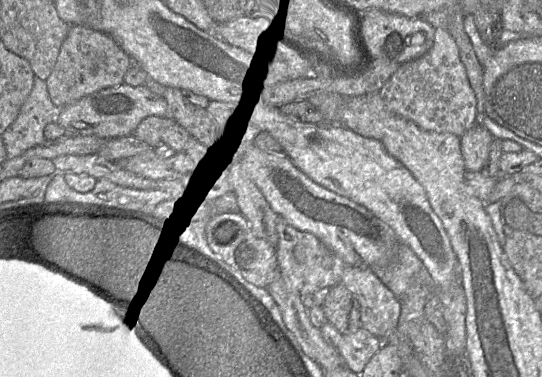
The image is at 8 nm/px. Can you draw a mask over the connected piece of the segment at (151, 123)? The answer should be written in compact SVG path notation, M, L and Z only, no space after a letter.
M156 116L142 120L132 135L152 148L163 146L175 152L186 151L189 139L189 133L172 119Z

